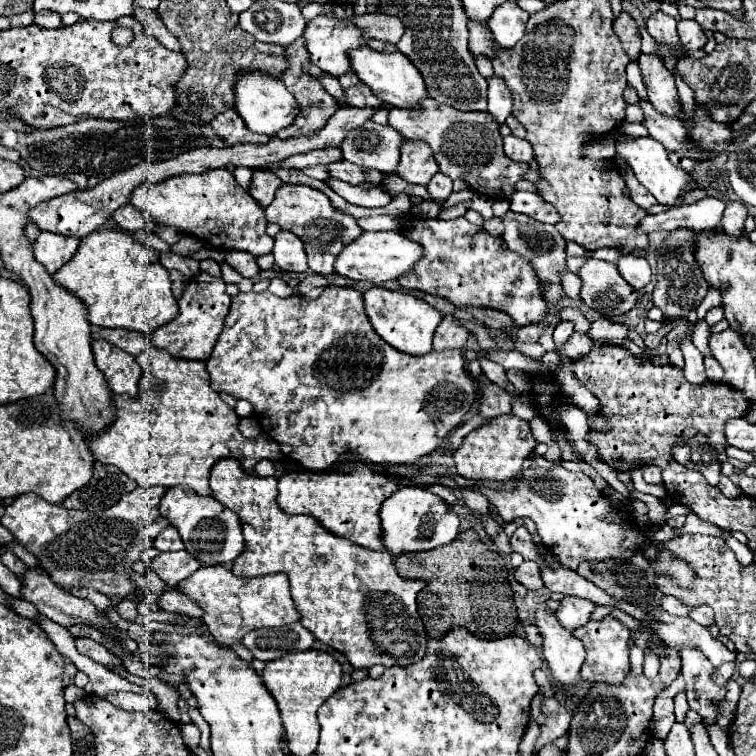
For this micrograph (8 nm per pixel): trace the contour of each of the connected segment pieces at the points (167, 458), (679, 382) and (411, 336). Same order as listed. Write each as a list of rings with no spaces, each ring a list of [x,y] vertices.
[[[153,345],[136,359],[143,372],[139,399],[113,395],[117,419],[105,433],[85,439],[97,461],[115,465],[139,487],[187,485],[199,495],[211,495],[209,473],[219,459],[239,459],[243,471],[249,473],[261,459],[281,459],[281,449],[273,439],[251,441],[239,433],[239,417],[209,387],[203,361],[175,359]]]
[[[619,345],[593,347],[585,357],[573,361],[573,365],[571,365],[571,373],[573,373],[573,377],[575,377],[577,381],[581,381],[581,383],[583,383],[583,385],[585,385],[585,387],[587,387],[587,389],[589,389],[589,391],[599,399],[599,413],[607,419],[607,425],[605,425],[603,431],[589,431],[589,433],[585,435],[585,439],[597,447],[599,461],[611,465],[615,471],[631,471],[631,469],[635,469],[635,467],[651,465],[651,461],[653,461],[653,463],[655,463],[655,461],[661,461],[661,455],[667,455],[667,453],[671,451],[673,443],[677,441],[677,437],[679,437],[679,435],[683,433],[683,429],[687,429],[687,427],[695,427],[695,429],[699,429],[699,433],[703,433],[705,437],[711,439],[712,447],[717,449],[719,453],[725,452],[725,443],[727,443],[727,441],[725,441],[725,435],[723,435],[723,425],[725,425],[727,419],[731,419],[731,417],[743,417],[743,415],[747,413],[747,409],[749,409],[749,401],[743,397],[743,393],[731,389],[731,387],[725,385],[725,383],[705,383],[705,385],[701,385],[701,387],[691,385],[691,383],[683,377],[683,371],[681,371],[681,369],[677,369],[677,367],[673,367],[673,365],[657,365],[657,367],[655,367],[655,365],[651,365],[649,361],[639,361],[639,359],[635,359],[627,349],[623,349],[623,347],[619,347]]]
[[[373,287],[365,291],[365,311],[369,315],[369,321],[377,335],[387,341],[393,349],[407,353],[407,355],[425,355],[431,351],[431,339],[441,323],[443,315],[435,311],[425,301],[403,293],[403,291],[387,291],[381,287]]]

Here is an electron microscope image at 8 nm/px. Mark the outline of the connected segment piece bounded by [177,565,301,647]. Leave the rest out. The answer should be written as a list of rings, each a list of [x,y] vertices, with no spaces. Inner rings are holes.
[[[201,567],[189,579],[181,581],[179,591],[195,601],[203,609],[203,623],[209,627],[211,635],[219,645],[233,645],[241,641],[245,633],[261,627],[281,627],[291,625],[301,619],[289,591],[289,579],[285,573],[275,573],[267,577],[237,579],[229,569],[221,567]]]

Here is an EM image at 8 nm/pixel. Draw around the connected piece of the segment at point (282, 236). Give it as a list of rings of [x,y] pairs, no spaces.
[[[279,231],[275,235],[275,245],[273,245],[271,253],[273,253],[275,263],[279,265],[281,271],[305,273],[309,269],[307,259],[305,259],[303,243],[291,231]]]

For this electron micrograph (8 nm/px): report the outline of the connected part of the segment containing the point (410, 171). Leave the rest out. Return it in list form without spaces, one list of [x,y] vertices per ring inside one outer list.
[[[403,139],[401,161],[397,175],[411,185],[427,185],[429,179],[439,171],[431,147],[425,141]]]

